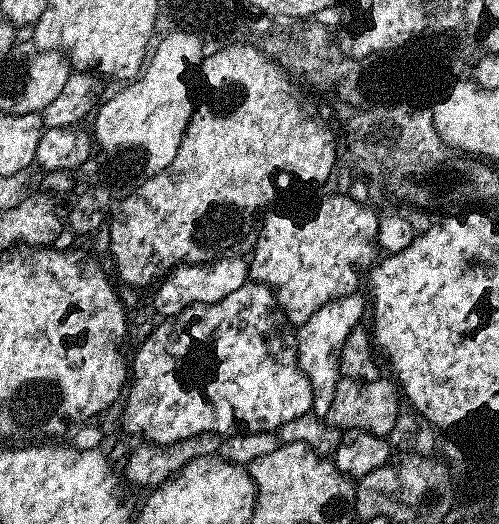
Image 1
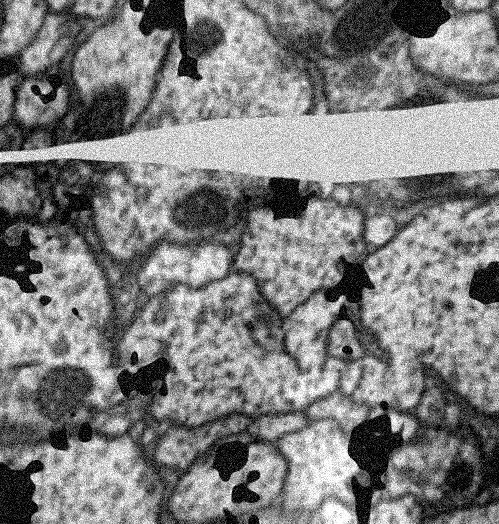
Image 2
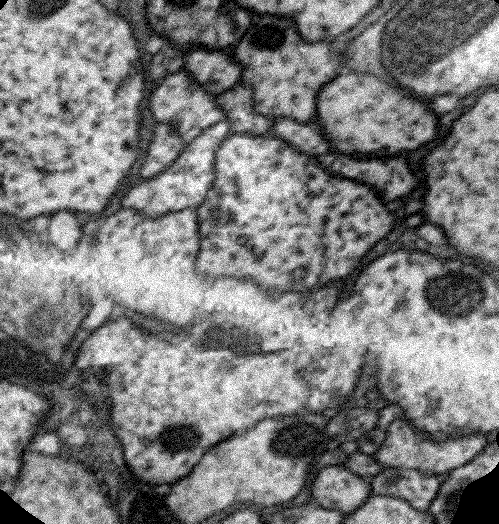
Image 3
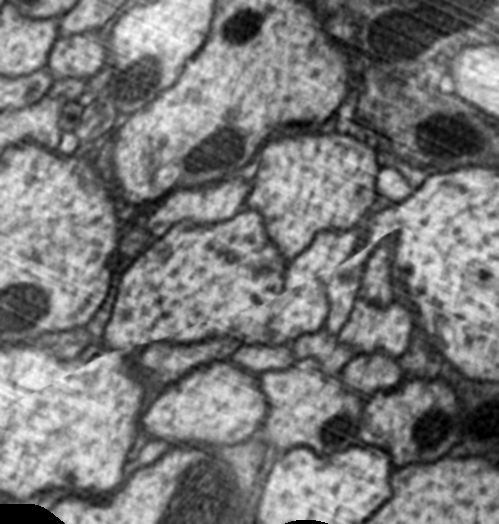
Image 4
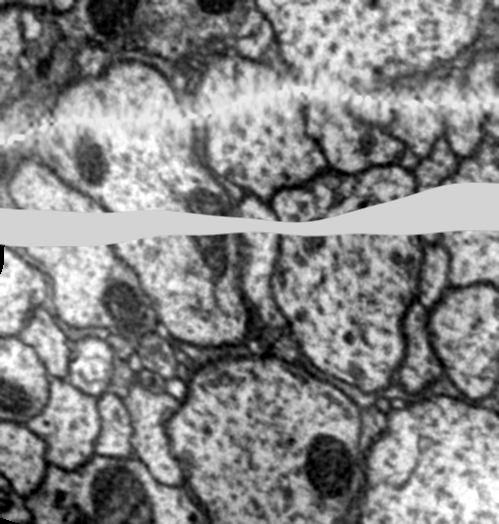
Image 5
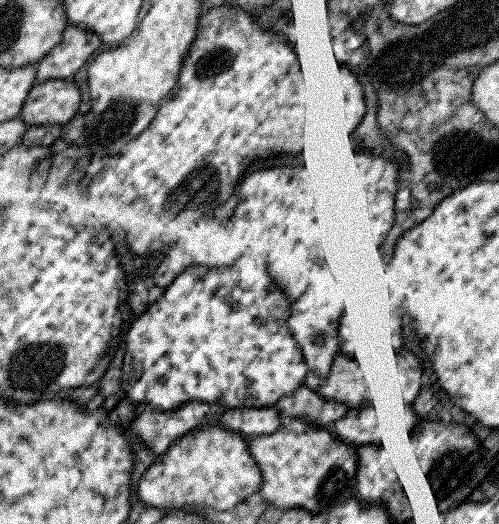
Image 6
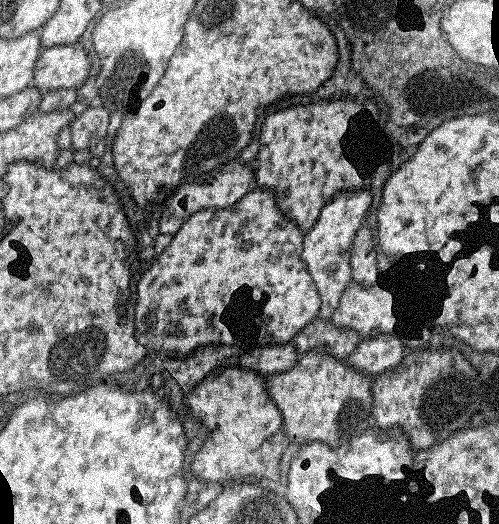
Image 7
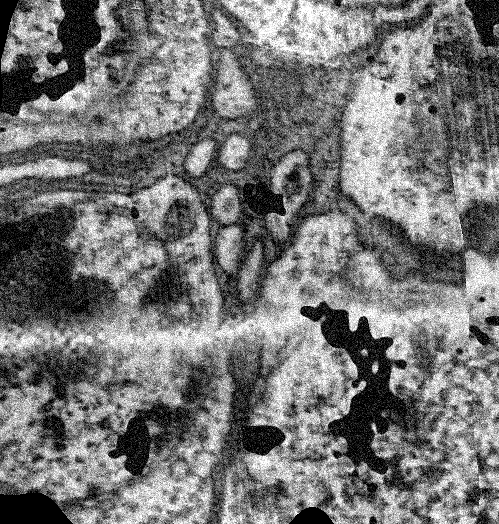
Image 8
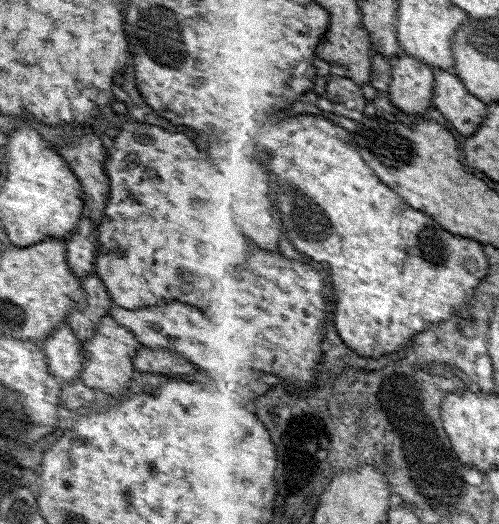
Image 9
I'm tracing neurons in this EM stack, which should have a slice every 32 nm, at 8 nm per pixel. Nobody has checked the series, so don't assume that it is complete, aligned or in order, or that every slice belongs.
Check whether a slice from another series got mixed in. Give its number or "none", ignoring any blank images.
8

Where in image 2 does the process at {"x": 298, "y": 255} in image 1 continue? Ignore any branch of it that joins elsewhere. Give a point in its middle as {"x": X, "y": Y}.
{"x": 293, "y": 253}

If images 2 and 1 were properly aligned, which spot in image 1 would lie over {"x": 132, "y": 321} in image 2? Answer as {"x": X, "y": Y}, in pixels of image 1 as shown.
{"x": 149, "y": 339}

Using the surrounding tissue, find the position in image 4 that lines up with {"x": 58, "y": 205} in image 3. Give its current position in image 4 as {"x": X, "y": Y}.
{"x": 408, "y": 202}

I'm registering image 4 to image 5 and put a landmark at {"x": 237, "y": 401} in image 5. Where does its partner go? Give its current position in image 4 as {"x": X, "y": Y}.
{"x": 70, "y": 204}

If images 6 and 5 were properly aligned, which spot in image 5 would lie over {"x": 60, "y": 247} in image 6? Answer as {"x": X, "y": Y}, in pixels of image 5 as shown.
{"x": 218, "y": 401}

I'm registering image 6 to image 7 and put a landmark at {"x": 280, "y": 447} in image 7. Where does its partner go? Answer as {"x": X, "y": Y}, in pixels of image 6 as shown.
{"x": 260, "y": 507}

